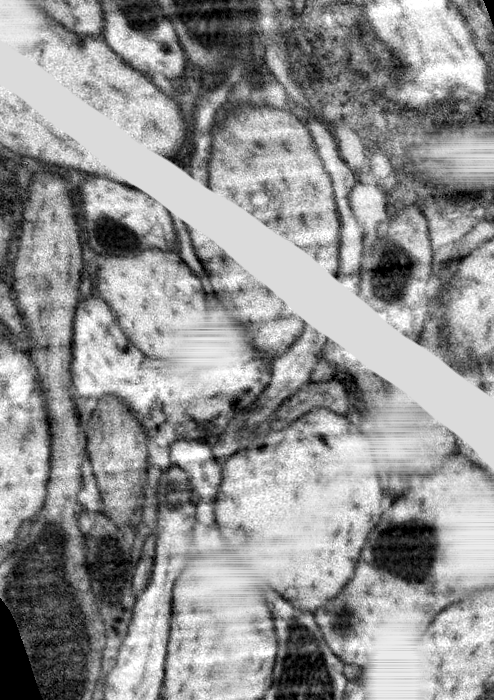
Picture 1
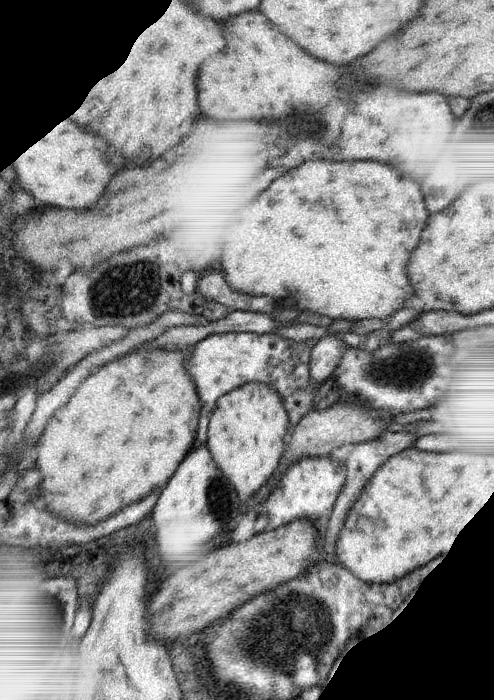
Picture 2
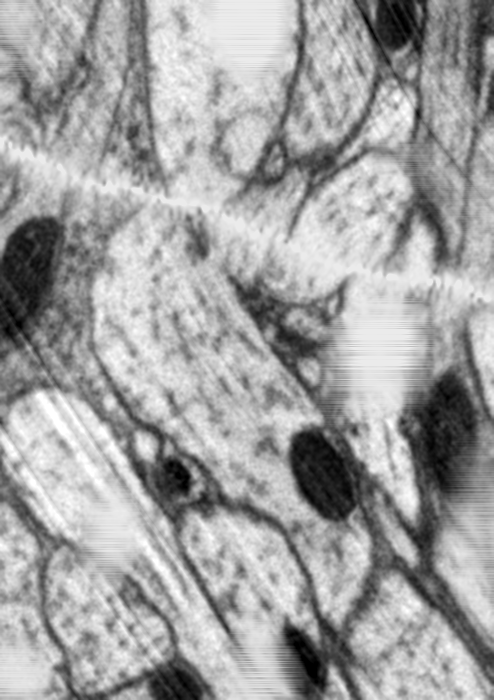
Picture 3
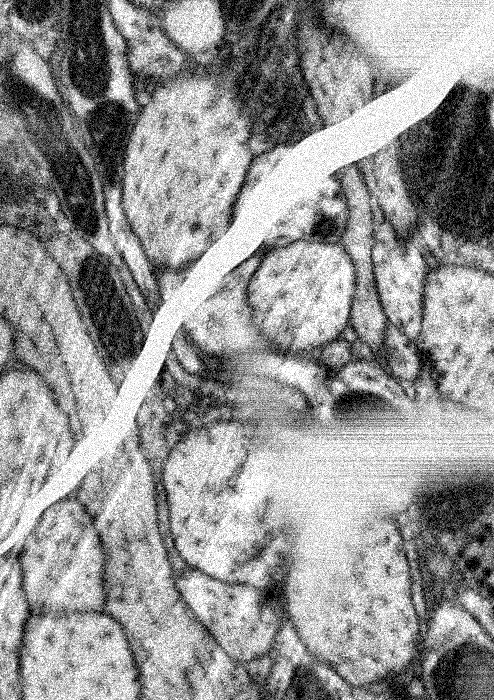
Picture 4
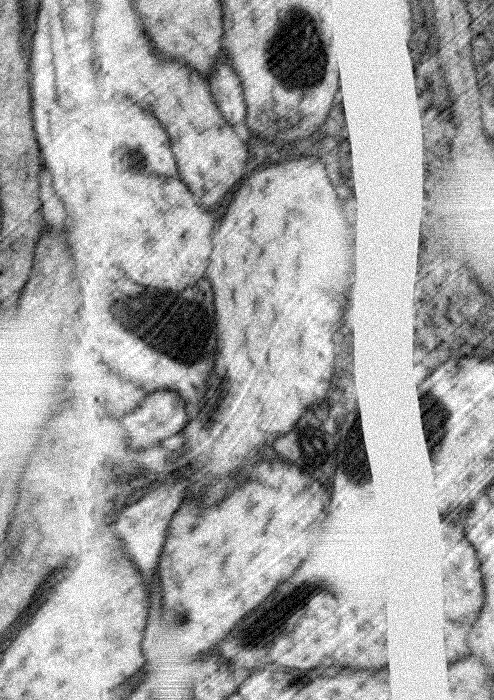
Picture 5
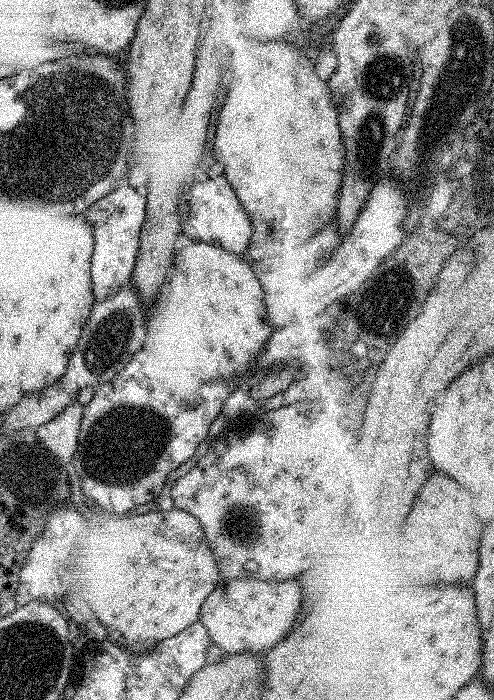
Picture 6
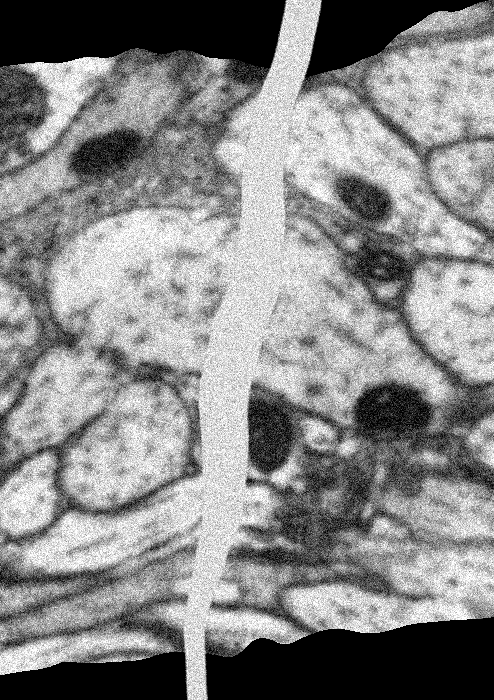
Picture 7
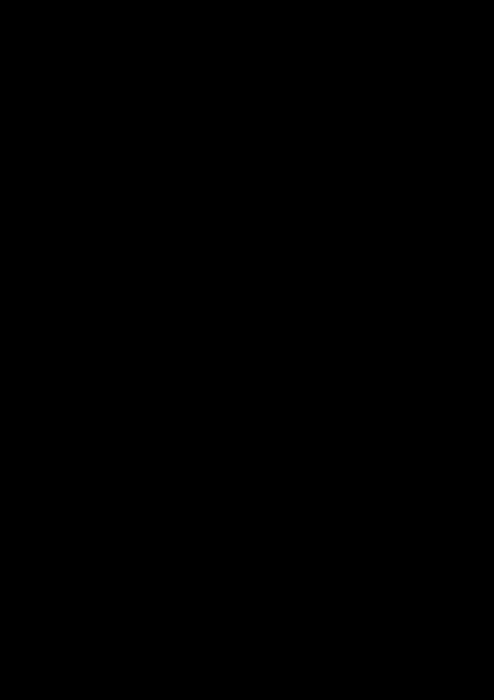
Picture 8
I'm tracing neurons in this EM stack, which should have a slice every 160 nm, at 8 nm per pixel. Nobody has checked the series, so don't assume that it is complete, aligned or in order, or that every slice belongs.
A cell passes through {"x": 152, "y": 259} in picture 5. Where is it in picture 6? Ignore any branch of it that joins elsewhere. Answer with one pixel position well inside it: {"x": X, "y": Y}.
{"x": 216, "y": 319}

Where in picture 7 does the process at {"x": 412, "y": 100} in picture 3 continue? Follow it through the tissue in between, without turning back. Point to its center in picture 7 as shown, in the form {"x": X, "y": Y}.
{"x": 25, "y": 504}

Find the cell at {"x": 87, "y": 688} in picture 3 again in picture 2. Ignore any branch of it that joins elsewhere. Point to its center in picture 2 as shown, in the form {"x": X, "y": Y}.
{"x": 267, "y": 72}

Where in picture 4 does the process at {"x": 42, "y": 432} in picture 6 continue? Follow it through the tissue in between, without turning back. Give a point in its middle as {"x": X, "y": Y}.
{"x": 428, "y": 405}

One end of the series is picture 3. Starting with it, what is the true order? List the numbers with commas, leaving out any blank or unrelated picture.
3, 7, 5, 1, 2, 4, 6

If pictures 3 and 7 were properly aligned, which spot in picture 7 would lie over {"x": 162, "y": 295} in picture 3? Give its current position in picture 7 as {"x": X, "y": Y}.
{"x": 156, "y": 284}

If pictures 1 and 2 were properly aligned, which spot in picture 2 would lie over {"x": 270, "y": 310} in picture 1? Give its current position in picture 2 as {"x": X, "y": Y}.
{"x": 186, "y": 358}

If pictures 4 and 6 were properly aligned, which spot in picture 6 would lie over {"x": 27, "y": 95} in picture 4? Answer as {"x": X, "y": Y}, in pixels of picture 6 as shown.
{"x": 458, "y": 88}

